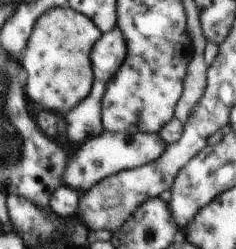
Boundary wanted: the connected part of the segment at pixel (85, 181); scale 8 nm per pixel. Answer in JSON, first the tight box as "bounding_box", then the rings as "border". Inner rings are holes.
{"bounding_box":[62,131,168,191],"border":[[[103,131],[96,137],[87,139],[70,157],[70,161],[66,163],[62,179],[64,186],[71,187],[74,191],[89,190],[93,185],[102,181],[109,175],[120,173],[124,170],[146,165],[151,161],[156,161],[166,151],[168,143],[162,141],[159,133],[128,133],[128,132],[106,132]]]}

